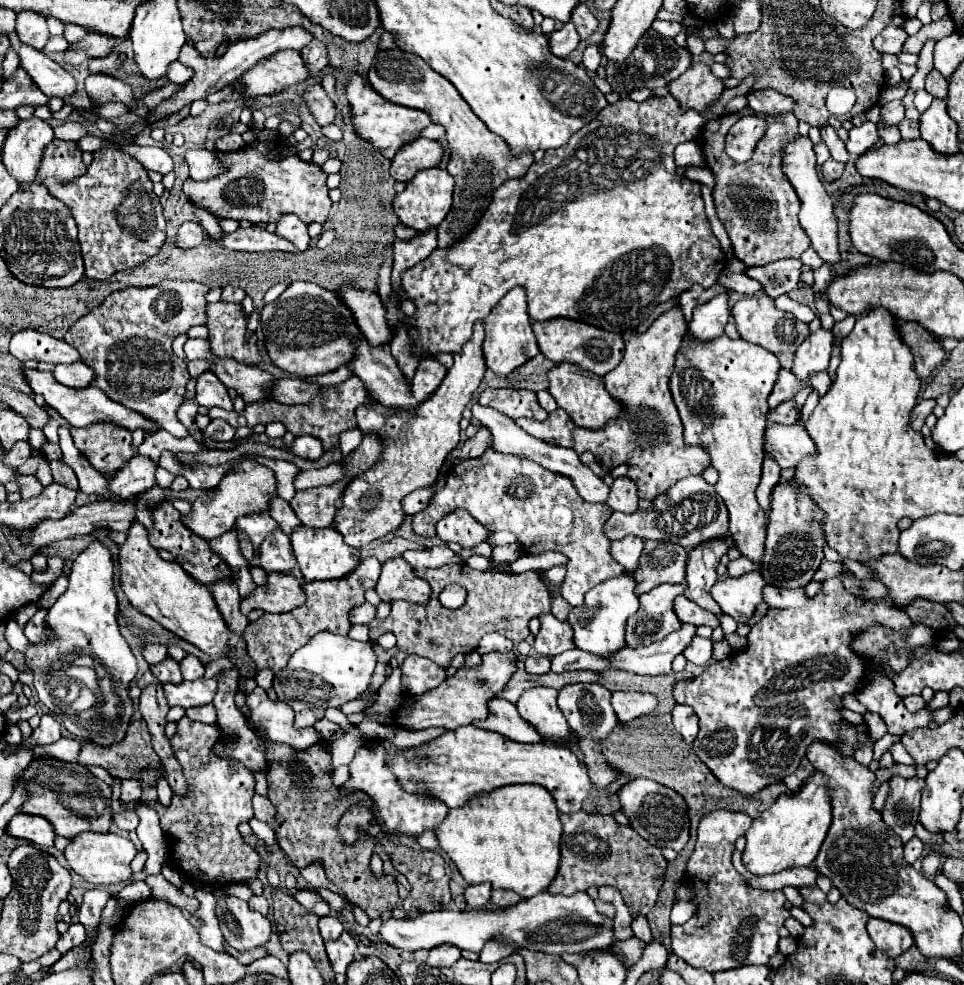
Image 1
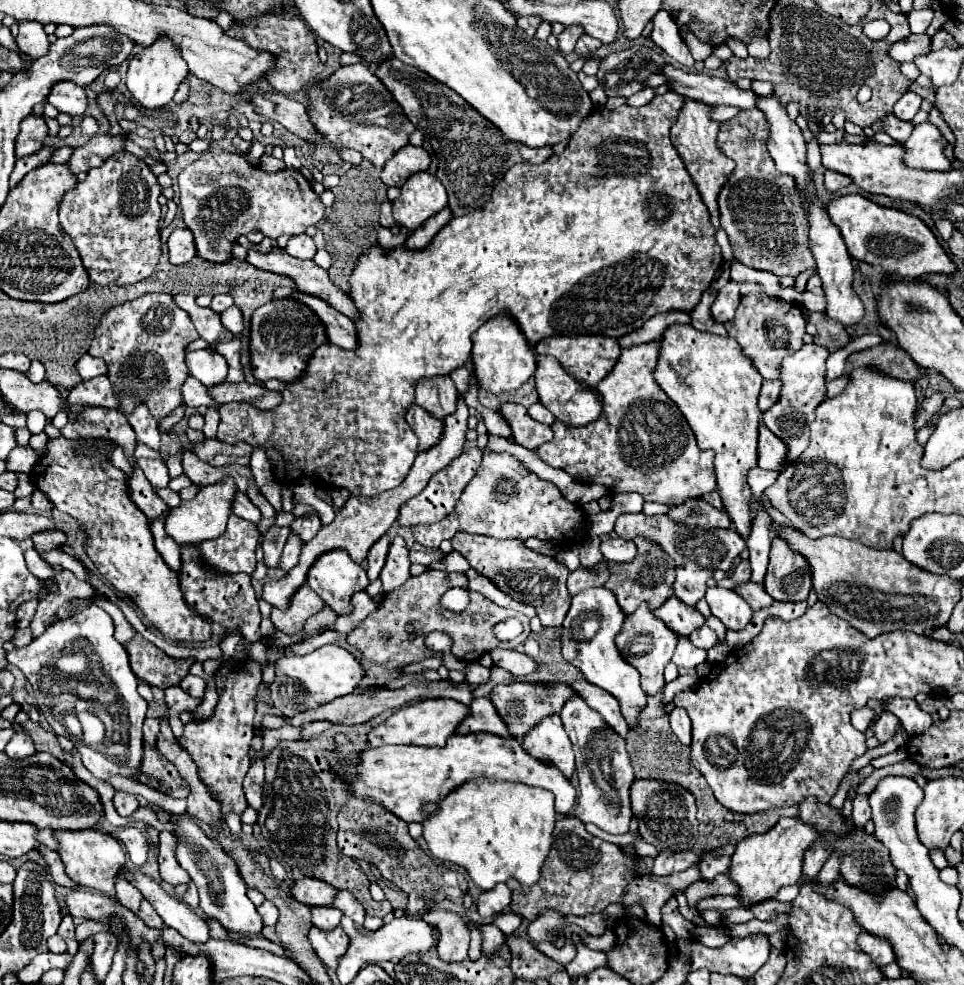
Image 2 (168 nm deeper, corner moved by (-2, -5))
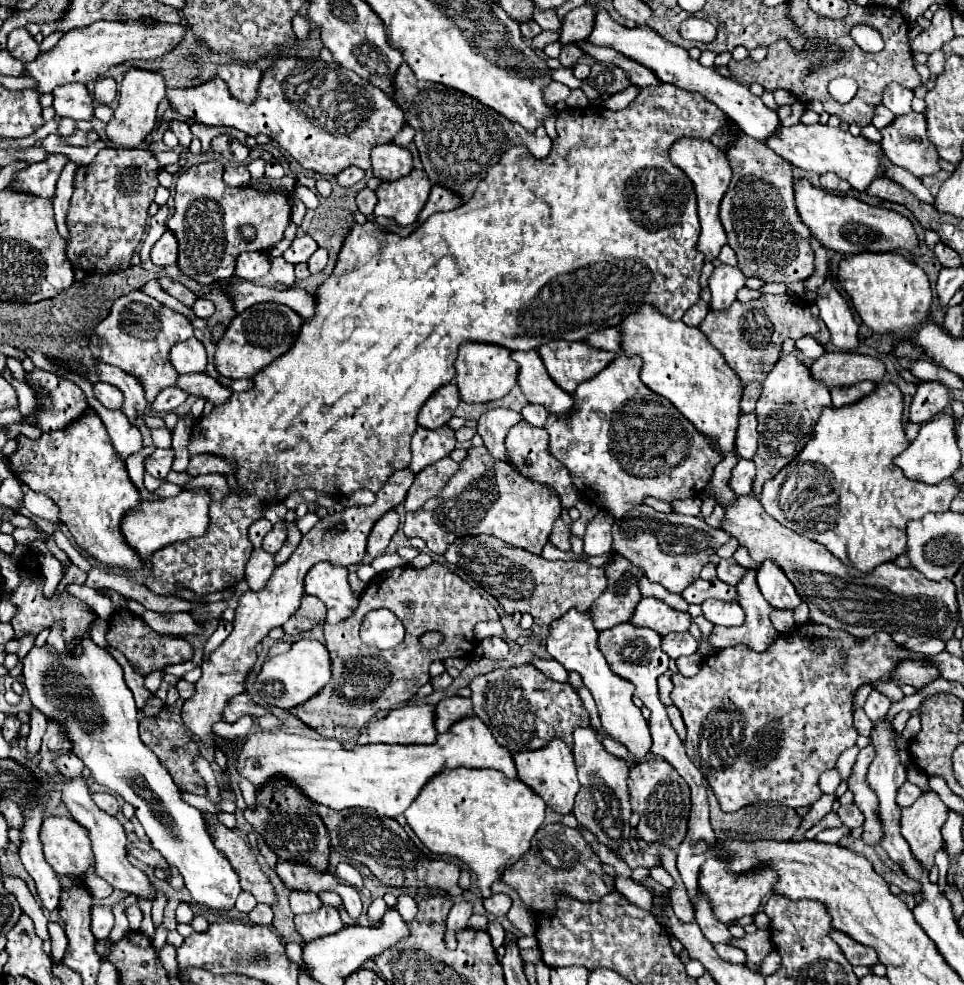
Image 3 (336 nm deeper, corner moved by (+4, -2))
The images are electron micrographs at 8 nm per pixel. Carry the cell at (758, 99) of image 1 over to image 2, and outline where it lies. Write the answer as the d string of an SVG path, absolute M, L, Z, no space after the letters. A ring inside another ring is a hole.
M665 66L661 70L671 82L669 86L693 100L705 102L705 104L725 104L725 106L737 106L741 110L757 108L759 96L753 90L741 90L737 84L721 78L711 78L707 74L693 74L693 72L683 72L675 66Z

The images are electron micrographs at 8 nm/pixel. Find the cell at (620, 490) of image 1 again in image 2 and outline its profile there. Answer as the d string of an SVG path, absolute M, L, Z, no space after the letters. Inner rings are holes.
M621 514L615 522L615 532L619 534L619 538L625 540L633 540L637 534L647 536L655 542L661 544L661 548L665 552L671 554L671 558L675 560L677 568L675 568L675 596L685 602L687 606L695 606L707 590L707 580L713 576L715 568L731 568L731 562L737 558L737 554L743 552L745 548L745 540L741 540L741 536L733 530L687 530L685 526L669 520L665 514L661 516L645 516L645 514Z

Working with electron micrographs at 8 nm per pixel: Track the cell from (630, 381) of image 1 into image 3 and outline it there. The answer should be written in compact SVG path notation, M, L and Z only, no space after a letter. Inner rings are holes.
M617 355L607 369L577 387L573 397L575 407L567 419L549 415L545 423L551 437L549 451L567 467L581 497L609 511L615 519L641 505L649 495L661 501L701 495L715 465L723 459L713 449L711 437L699 433L667 399L641 383L639 371L639 359ZM671 423L675 423L675 439L683 435L683 457L665 457L671 449L657 449L663 429ZM645 445L651 445L651 451ZM631 473L643 473L643 477Z

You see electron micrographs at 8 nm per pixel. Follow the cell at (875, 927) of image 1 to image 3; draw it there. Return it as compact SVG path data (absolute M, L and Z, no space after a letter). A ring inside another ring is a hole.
M831 931L829 937L839 945L839 949L843 951L843 955L847 957L847 961L851 965L875 965L877 963L877 955L875 951L871 951L869 947L863 947L861 943L855 943L851 937L843 935L841 931Z

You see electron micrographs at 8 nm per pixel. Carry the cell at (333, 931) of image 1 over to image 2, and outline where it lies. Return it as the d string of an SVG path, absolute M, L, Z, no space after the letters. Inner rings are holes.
M313 906L311 914L313 914L311 916L313 924L319 930L333 930L339 926L339 920L341 920L341 910L337 910L333 906Z

